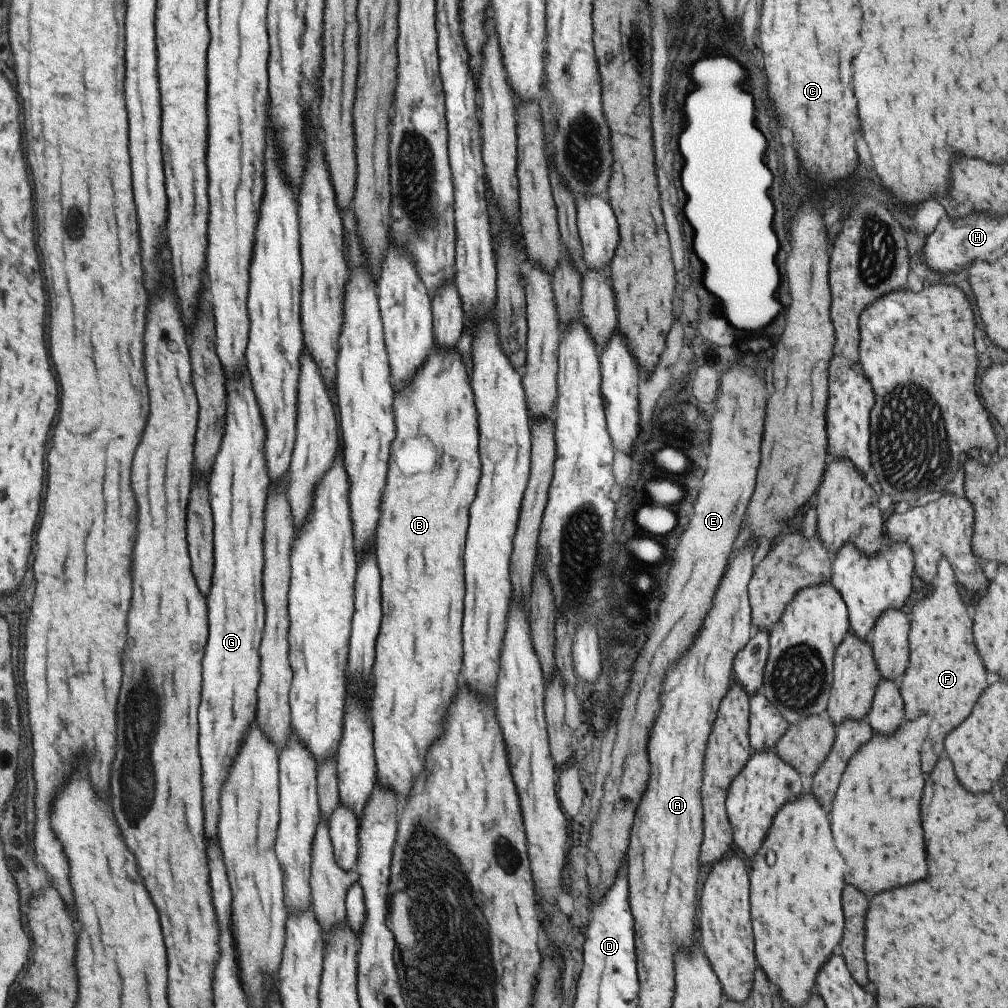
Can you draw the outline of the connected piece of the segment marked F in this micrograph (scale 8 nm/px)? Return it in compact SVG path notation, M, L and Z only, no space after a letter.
M941 557L936 564L935 578L932 580L931 594L917 602L911 608L911 622L909 625L909 664L901 680L901 698L905 706L905 720L915 720L921 714L931 716L931 726L929 726L929 738L921 748L921 772L931 772L935 762L939 760L939 754L943 750L943 736L953 730L965 716L969 716L973 704L977 702L979 694L987 686L987 676L985 668L977 656L977 650L973 646L971 638L971 620L967 616L967 610L963 602L959 600L959 590L955 586L955 578L951 565L945 557Z

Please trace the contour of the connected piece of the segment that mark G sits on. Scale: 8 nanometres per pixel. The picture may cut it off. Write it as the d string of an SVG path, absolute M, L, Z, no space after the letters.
M249 376L241 380L227 380L227 406L225 406L225 436L221 440L219 456L215 456L207 490L213 514L213 582L207 596L207 620L209 620L209 640L205 644L205 654L201 662L203 682L201 682L201 706L197 712L199 722L199 756L201 756L201 784L203 784L203 830L205 838L217 838L217 818L219 818L219 790L225 780L227 768L231 766L237 748L255 718L255 690L259 684L259 656L257 646L263 632L263 602L261 602L261 568L263 568L263 504L267 494L267 474L263 458L263 422L259 408L255 404L253 392L249 388Z

